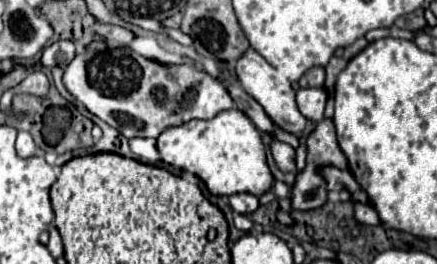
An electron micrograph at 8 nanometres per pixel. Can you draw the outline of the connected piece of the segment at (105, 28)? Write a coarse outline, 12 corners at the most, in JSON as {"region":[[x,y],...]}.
{"region":[[97,22],[95,32],[109,50],[134,39],[133,32],[118,25]]}

